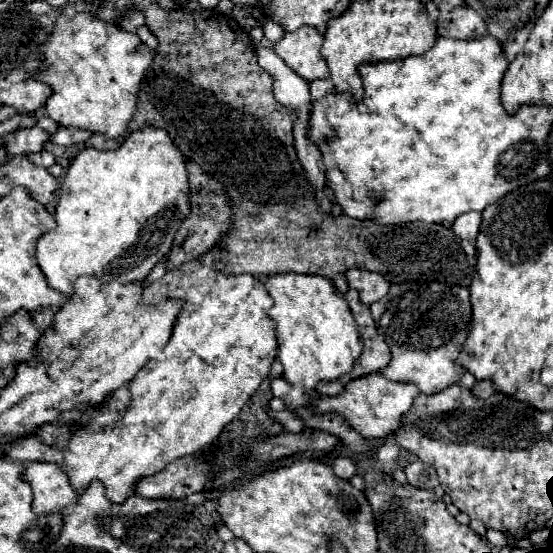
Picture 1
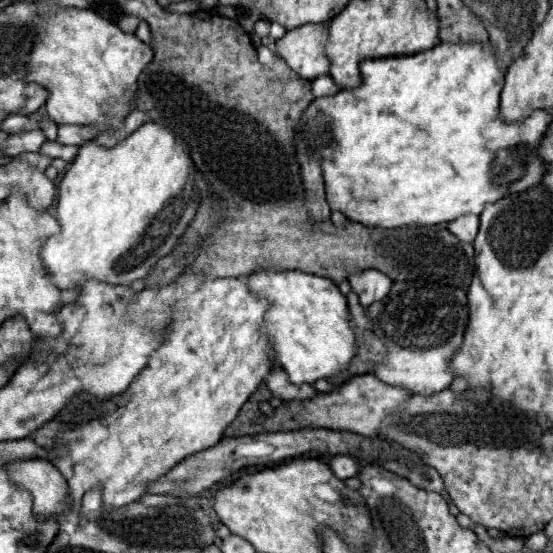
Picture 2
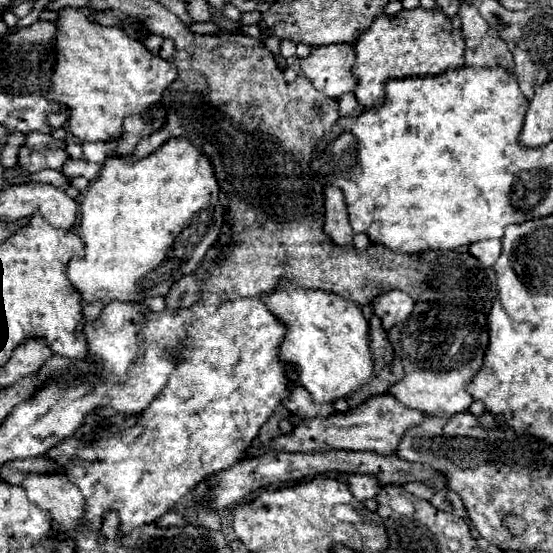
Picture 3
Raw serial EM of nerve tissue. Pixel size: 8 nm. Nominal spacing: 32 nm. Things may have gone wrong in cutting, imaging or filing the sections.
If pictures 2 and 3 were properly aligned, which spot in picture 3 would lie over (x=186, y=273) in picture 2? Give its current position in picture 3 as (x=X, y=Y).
(x=208, y=292)

